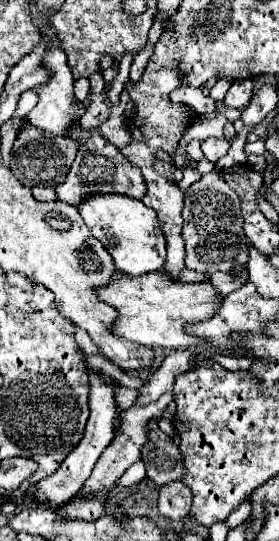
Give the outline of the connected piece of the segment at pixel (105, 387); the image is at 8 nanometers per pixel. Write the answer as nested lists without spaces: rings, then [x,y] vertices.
[[[88,369],[88,373],[90,373],[90,417],[88,417],[88,425],[86,425],[84,437],[82,437],[82,441],[68,453],[68,457],[62,461],[62,465],[58,467],[56,473],[52,473],[50,477],[46,477],[46,479],[42,479],[42,481],[38,481],[38,483],[34,485],[34,487],[36,487],[34,503],[44,505],[44,507],[50,507],[50,509],[58,509],[64,501],[68,501],[70,497],[74,497],[74,495],[80,491],[82,483],[90,477],[90,473],[92,473],[92,469],[94,469],[100,453],[106,449],[106,445],[108,445],[108,443],[112,441],[112,437],[114,437],[114,413],[116,413],[116,403],[114,403],[114,397],[112,397],[110,379],[104,379],[104,377],[100,377],[98,373],[92,373],[90,369]]]

